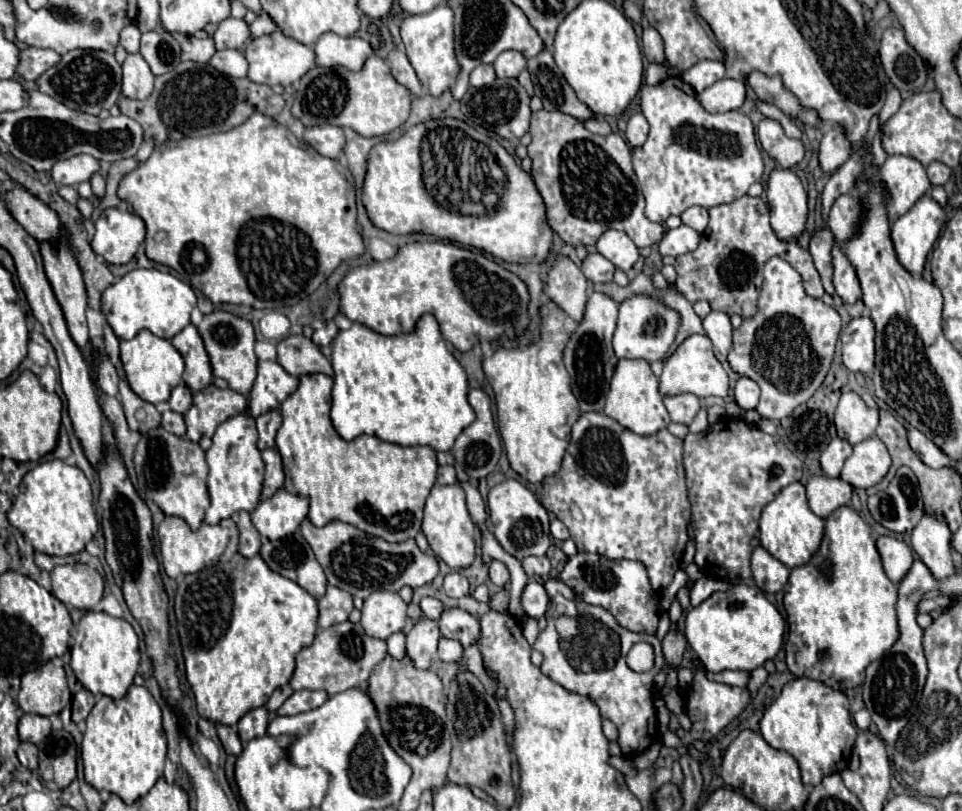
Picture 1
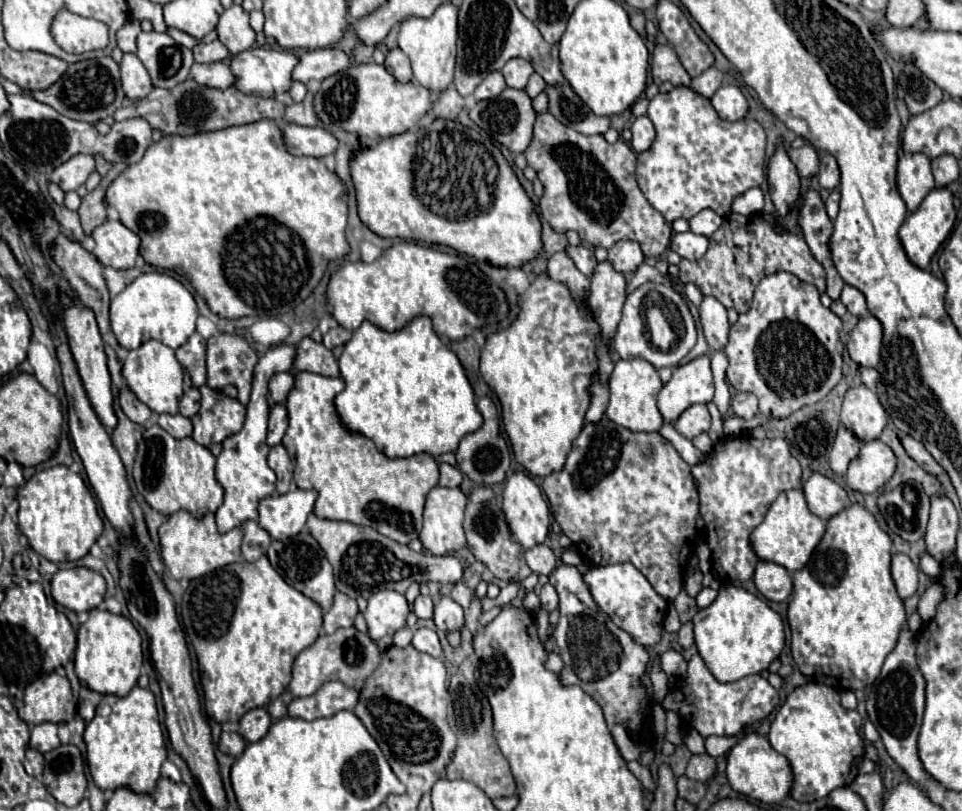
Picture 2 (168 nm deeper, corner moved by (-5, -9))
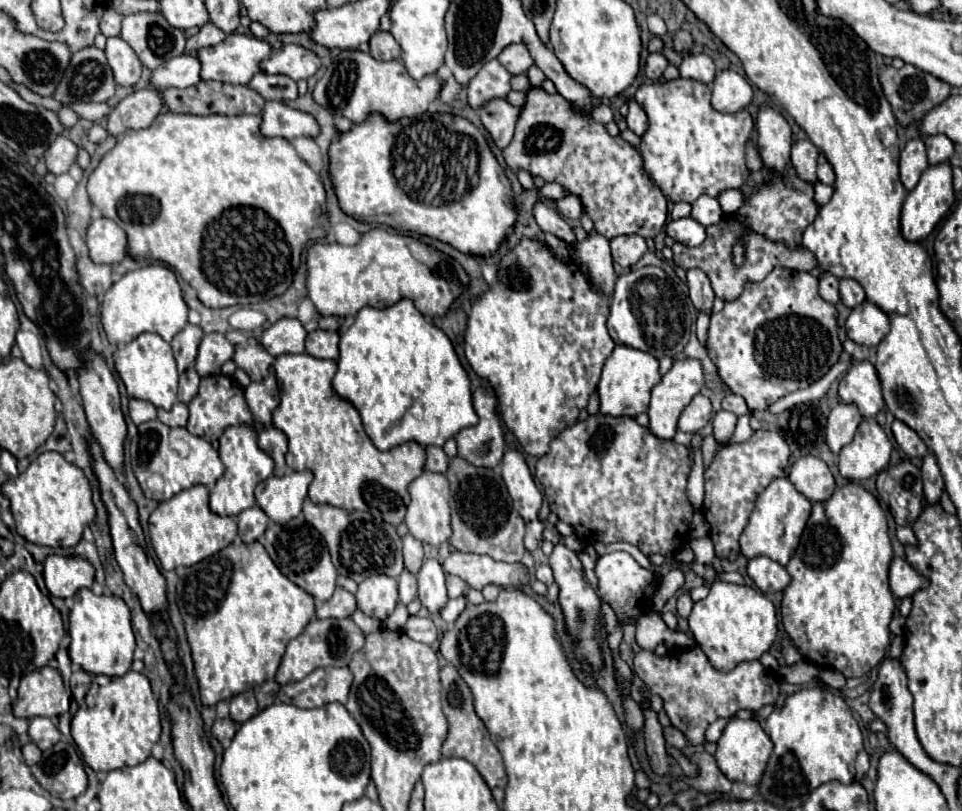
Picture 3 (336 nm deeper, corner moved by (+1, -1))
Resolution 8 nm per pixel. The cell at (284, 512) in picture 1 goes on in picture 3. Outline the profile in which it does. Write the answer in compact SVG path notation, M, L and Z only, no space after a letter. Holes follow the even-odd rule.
M287 471L277 477L261 481L255 489L255 497L259 507L267 513L267 517L275 523L287 523L289 519L301 513L303 499L307 497L307 487L313 481L313 473L305 471Z

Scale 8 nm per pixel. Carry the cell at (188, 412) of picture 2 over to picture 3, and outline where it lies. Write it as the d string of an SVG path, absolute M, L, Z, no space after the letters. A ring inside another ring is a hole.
M189 367L185 373L179 375L177 399L181 403L189 403L197 395L197 387L199 387L199 375L193 371L193 367Z

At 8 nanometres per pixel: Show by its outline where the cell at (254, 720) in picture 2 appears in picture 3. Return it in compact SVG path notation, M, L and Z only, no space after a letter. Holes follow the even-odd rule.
M243 691L241 695L235 695L229 701L229 705L231 705L231 719L235 723L245 723L247 719L257 715L257 711L259 711L253 691Z

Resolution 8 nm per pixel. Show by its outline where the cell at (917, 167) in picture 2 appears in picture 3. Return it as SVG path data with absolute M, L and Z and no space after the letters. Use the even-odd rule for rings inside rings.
M911 139L907 141L905 149L901 151L901 161L899 161L899 169L901 169L901 181L905 185L907 191L911 191L921 173L927 169L927 151L925 151L925 143L923 139Z

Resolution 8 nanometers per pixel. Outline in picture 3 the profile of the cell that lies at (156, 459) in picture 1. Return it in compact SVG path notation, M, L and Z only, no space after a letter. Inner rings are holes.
M159 419L145 421L139 425L139 451L137 451L137 457L131 459L131 465L133 465L137 481L141 483L143 493L155 501L167 501L173 495L177 495L179 491L189 489L199 483L213 487L213 483L225 471L225 467L219 459L219 453L211 447L211 443L207 443L201 437L191 435L185 427L171 429L171 427L163 425ZM153 475L159 475L163 481L161 489L157 489L157 491L149 487L149 479Z

